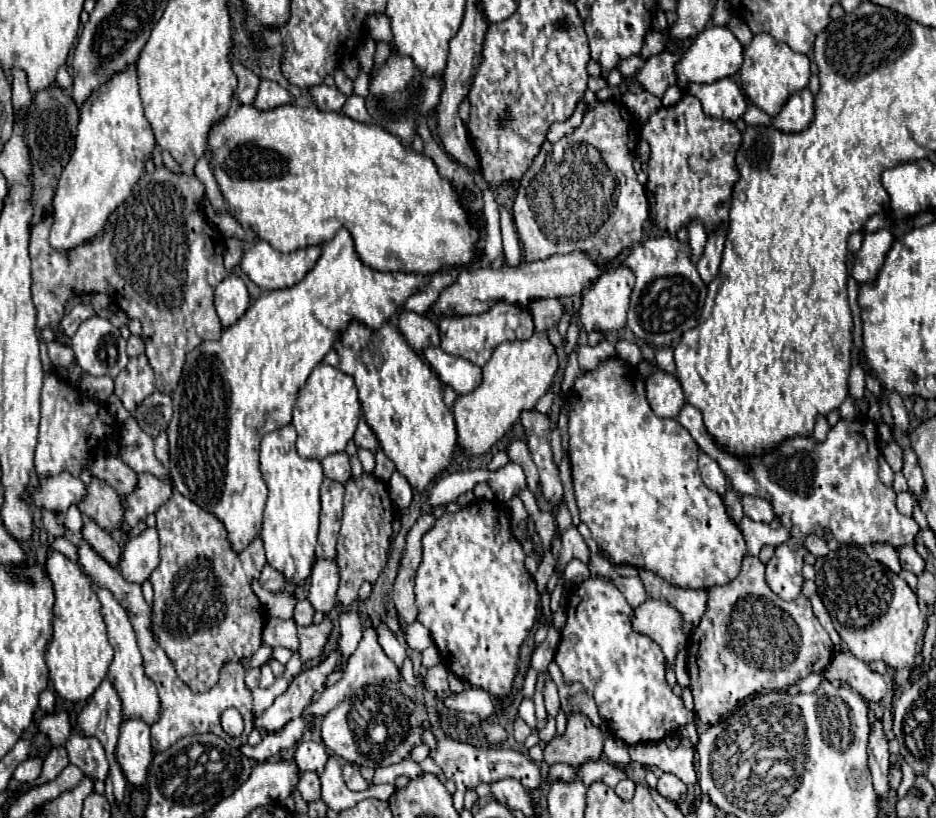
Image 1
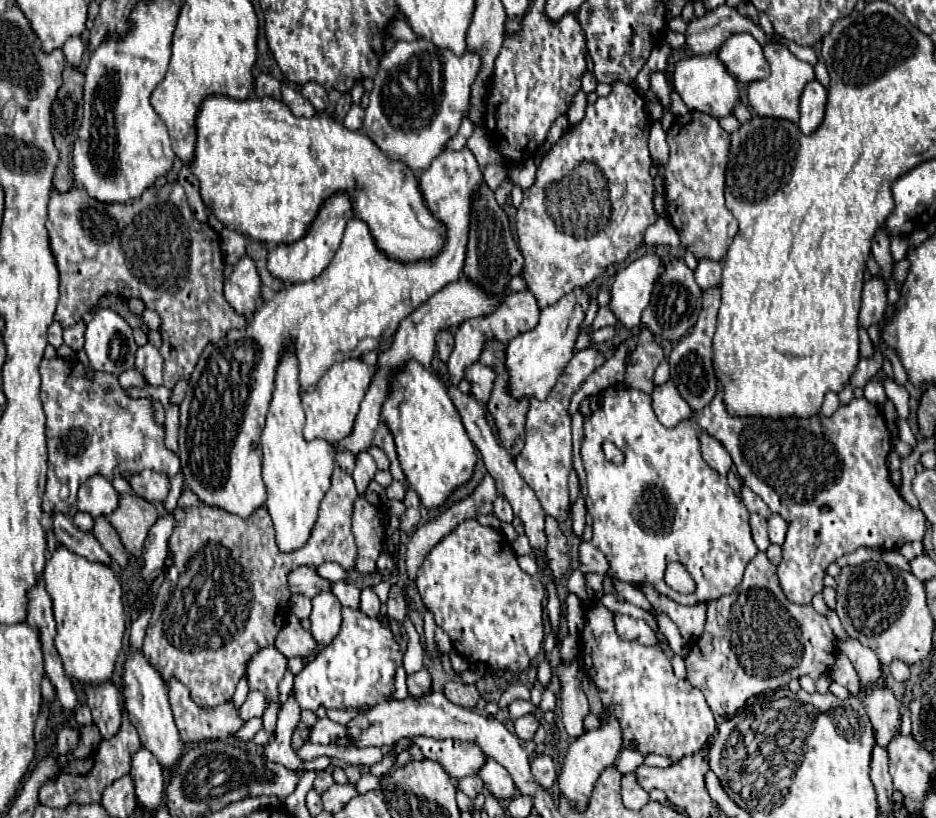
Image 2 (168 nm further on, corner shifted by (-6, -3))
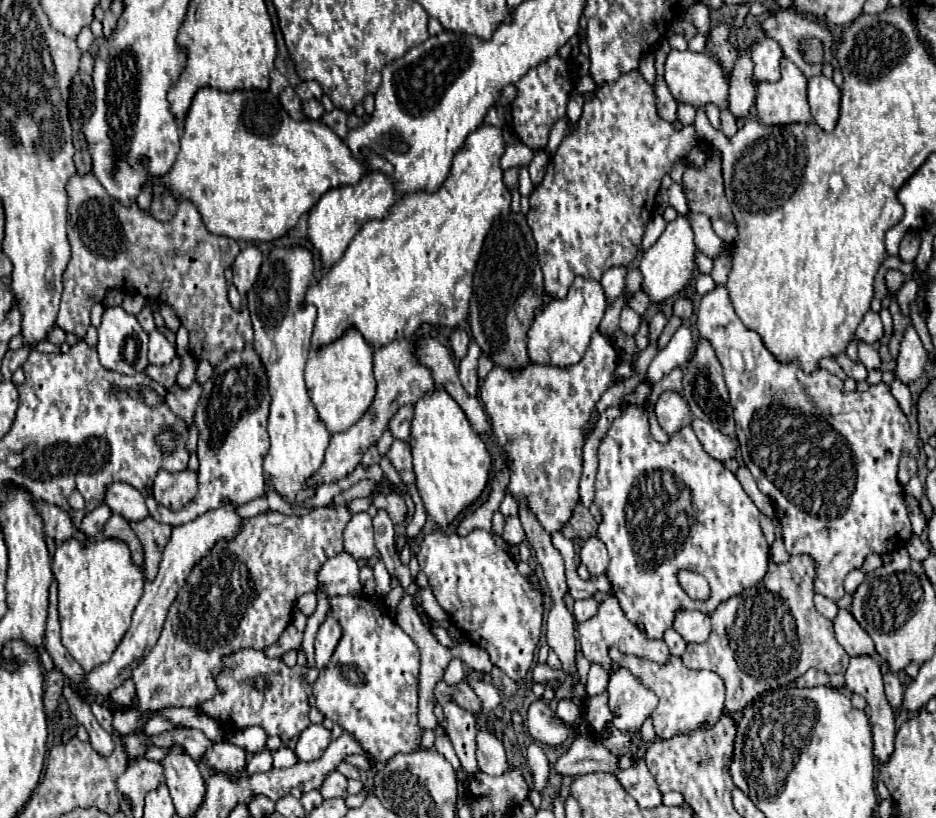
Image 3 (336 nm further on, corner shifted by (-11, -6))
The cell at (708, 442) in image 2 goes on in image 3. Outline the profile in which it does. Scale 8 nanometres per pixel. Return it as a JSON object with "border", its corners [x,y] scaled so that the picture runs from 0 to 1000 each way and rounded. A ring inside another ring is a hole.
{"border":[[[741,511],[739,513],[739,523],[741,523],[748,543],[752,545],[752,550],[761,560],[765,560],[769,565],[774,565],[778,560],[784,560],[784,555],[786,555],[786,540],[778,538],[778,533],[774,533],[769,526],[761,523],[761,518],[756,518],[756,516],[748,513],[748,511]]]}

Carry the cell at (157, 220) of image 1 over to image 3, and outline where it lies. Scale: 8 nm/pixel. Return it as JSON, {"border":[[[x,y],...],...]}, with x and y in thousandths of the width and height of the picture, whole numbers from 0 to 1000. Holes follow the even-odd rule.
{"border":[[[81,213],[73,222],[73,296],[77,303],[77,318],[68,330],[68,355],[64,364],[64,379],[60,386],[60,399],[68,406],[75,406],[83,413],[92,411],[96,399],[96,377],[103,369],[109,369],[109,362],[118,352],[130,352],[132,357],[150,357],[158,364],[175,369],[186,377],[194,399],[203,406],[203,433],[212,440],[222,440],[226,447],[233,447],[241,433],[250,428],[261,428],[269,421],[269,394],[263,374],[252,381],[244,367],[244,350],[239,342],[241,328],[248,323],[256,301],[252,293],[241,289],[231,289],[220,281],[216,267],[203,244],[192,244],[190,259],[182,271],[169,271],[158,259],[152,259],[147,249],[139,254],[130,252],[115,240],[111,227],[98,213]]]}

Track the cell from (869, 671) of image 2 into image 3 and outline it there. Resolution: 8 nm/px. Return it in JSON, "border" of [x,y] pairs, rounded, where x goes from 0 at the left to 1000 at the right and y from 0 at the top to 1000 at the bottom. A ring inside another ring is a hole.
{"border":[[[904,743],[895,746],[895,753],[891,756],[891,773],[893,773],[895,787],[902,790],[902,795],[908,802],[917,802],[917,800],[929,800],[929,802],[934,802],[936,800],[932,780],[915,760],[915,756],[910,753],[908,746],[904,746]]]}

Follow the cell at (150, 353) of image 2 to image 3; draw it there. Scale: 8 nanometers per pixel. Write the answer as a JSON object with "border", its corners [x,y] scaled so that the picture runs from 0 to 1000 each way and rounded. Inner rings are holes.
{"border":[[[165,401],[160,406],[160,430],[158,430],[160,445],[179,445],[186,435],[188,435],[186,423],[177,416],[177,411],[173,406],[169,406]]]}

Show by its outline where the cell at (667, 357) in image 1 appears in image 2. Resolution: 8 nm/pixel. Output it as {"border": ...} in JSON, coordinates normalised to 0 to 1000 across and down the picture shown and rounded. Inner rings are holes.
{"border":[[[757,351],[751,356],[751,380],[747,385],[747,392],[743,402],[732,410],[717,429],[715,434],[715,446],[717,446],[717,466],[721,466],[721,473],[725,476],[728,485],[738,495],[740,502],[751,500],[766,480],[768,468],[764,466],[764,451],[760,446],[760,414],[764,407],[764,392],[766,392],[766,380],[770,373],[770,351]]]}

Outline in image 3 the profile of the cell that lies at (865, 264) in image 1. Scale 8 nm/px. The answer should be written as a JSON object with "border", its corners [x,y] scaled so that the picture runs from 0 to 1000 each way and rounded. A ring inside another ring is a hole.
{"border":[[[927,381],[923,386],[923,391],[919,394],[919,399],[915,401],[915,413],[919,418],[925,418],[925,421],[934,421],[938,418],[940,413],[944,411],[944,401],[942,401],[942,391],[936,381]]]}

